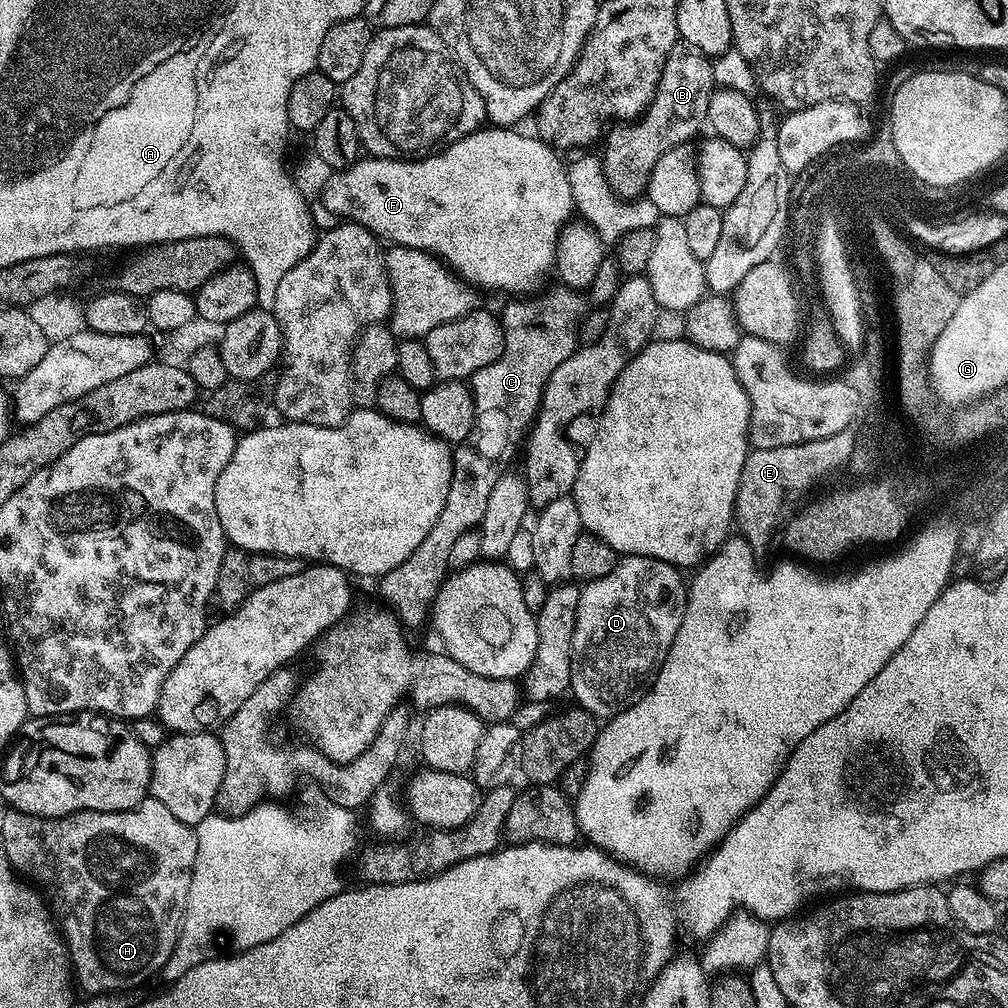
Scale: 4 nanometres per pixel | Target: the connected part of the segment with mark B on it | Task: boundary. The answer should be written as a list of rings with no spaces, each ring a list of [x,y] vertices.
[[[683,42],[676,43],[666,58],[666,66],[662,70],[658,90],[642,115],[631,122],[613,123],[607,129],[602,140],[604,152],[599,153],[599,158],[601,166],[604,167],[606,182],[615,196],[619,196],[621,200],[631,202],[643,197],[647,193],[650,176],[658,162],[658,158],[662,158],[662,154],[666,154],[666,150],[670,150],[674,146],[689,143],[693,139],[691,136],[700,127],[705,127],[708,118],[707,108],[710,106],[710,98],[714,91],[712,68],[713,61],[705,56],[702,50],[698,50],[698,46],[690,46]]]

